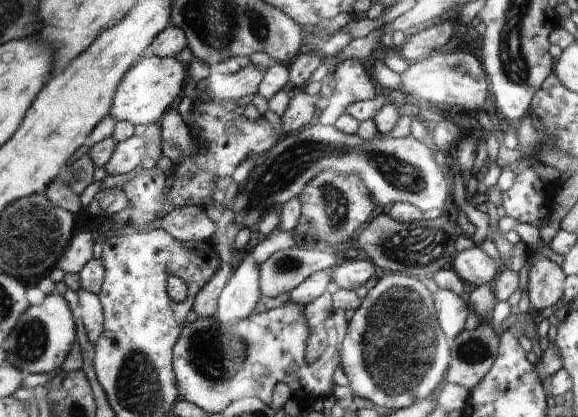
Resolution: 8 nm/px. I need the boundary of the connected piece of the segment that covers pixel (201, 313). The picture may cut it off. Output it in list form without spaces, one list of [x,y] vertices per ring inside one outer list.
[[[221,265],[209,281],[201,288],[194,299],[192,311],[198,317],[213,317],[218,308],[218,297],[232,274],[229,265]]]

